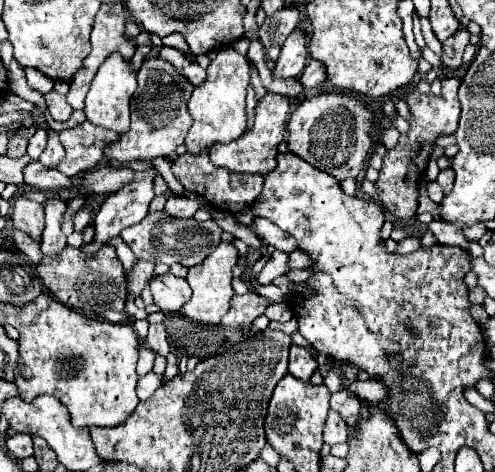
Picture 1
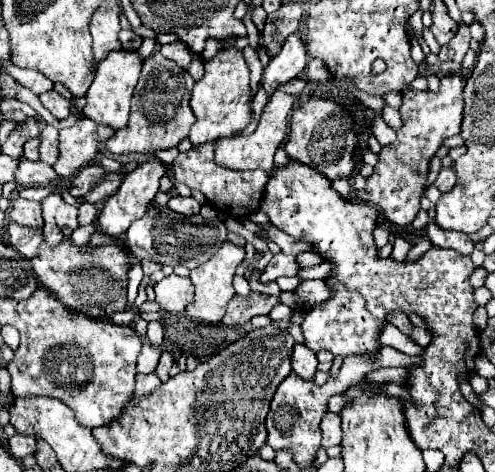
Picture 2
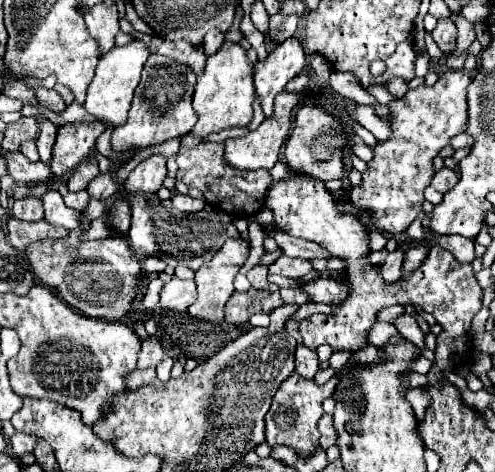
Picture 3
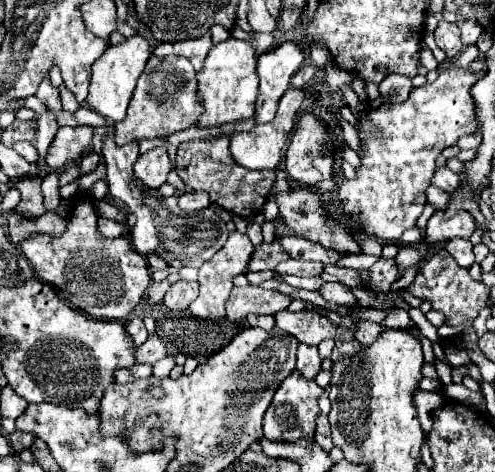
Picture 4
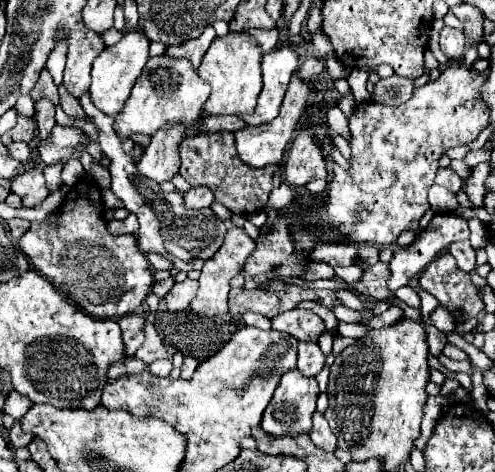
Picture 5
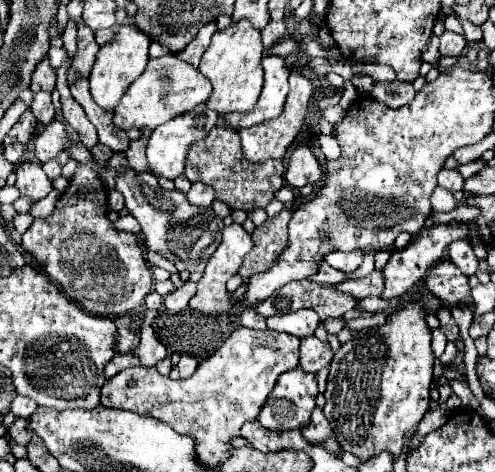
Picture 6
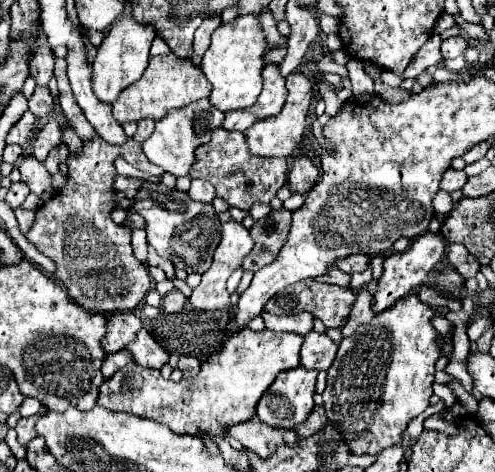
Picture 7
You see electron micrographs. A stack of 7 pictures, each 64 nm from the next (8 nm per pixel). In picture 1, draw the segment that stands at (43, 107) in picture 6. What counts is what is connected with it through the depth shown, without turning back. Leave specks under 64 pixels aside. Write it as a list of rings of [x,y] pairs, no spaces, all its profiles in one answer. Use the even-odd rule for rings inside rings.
[[[48,130],[48,144],[46,144],[46,148],[44,148],[42,156],[40,156],[40,162],[44,166],[48,166],[48,168],[56,168],[56,164],[62,158],[64,158],[64,148],[62,148],[62,144],[58,140],[58,132]]]

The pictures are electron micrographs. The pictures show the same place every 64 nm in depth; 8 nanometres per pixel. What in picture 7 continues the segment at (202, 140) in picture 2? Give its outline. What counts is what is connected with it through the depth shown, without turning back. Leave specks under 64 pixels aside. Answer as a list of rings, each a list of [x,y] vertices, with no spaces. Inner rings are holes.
[[[252,14],[238,16],[236,20],[222,24],[212,34],[212,44],[206,50],[200,68],[212,84],[210,102],[216,108],[220,108],[222,112],[230,112],[230,110],[248,108],[256,102],[256,98],[260,96],[260,90],[262,90],[264,52],[266,52],[264,30],[262,30],[262,24],[258,22],[258,18]]]

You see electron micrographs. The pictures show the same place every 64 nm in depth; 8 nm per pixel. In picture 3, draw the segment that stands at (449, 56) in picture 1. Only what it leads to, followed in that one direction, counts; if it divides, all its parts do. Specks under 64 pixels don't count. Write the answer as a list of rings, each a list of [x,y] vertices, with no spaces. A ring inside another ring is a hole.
[[[458,16],[456,18],[456,26],[458,26],[458,40],[456,40],[458,48],[454,52],[450,52],[450,54],[444,54],[444,58],[448,58],[448,56],[462,56],[468,50],[468,46],[476,40],[476,32],[474,32],[474,24],[472,22],[468,22],[466,18]]]

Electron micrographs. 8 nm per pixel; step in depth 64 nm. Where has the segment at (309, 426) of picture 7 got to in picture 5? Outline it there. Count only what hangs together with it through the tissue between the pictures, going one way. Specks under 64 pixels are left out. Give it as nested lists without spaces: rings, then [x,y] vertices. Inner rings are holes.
[[[314,412],[312,420],[314,420],[314,424],[312,424],[312,432],[308,434],[310,440],[312,440],[318,448],[334,452],[334,450],[336,450],[336,436],[332,434],[332,430],[330,430],[326,418],[324,418],[320,412]]]

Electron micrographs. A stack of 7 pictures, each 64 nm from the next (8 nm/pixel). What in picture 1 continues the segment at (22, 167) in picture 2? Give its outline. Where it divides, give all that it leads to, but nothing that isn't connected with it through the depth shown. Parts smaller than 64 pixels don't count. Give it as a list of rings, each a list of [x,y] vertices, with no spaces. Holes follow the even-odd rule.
[[[30,162],[24,168],[24,184],[44,192],[56,192],[70,188],[72,180],[62,172],[56,172],[56,168],[44,168],[40,162]]]

